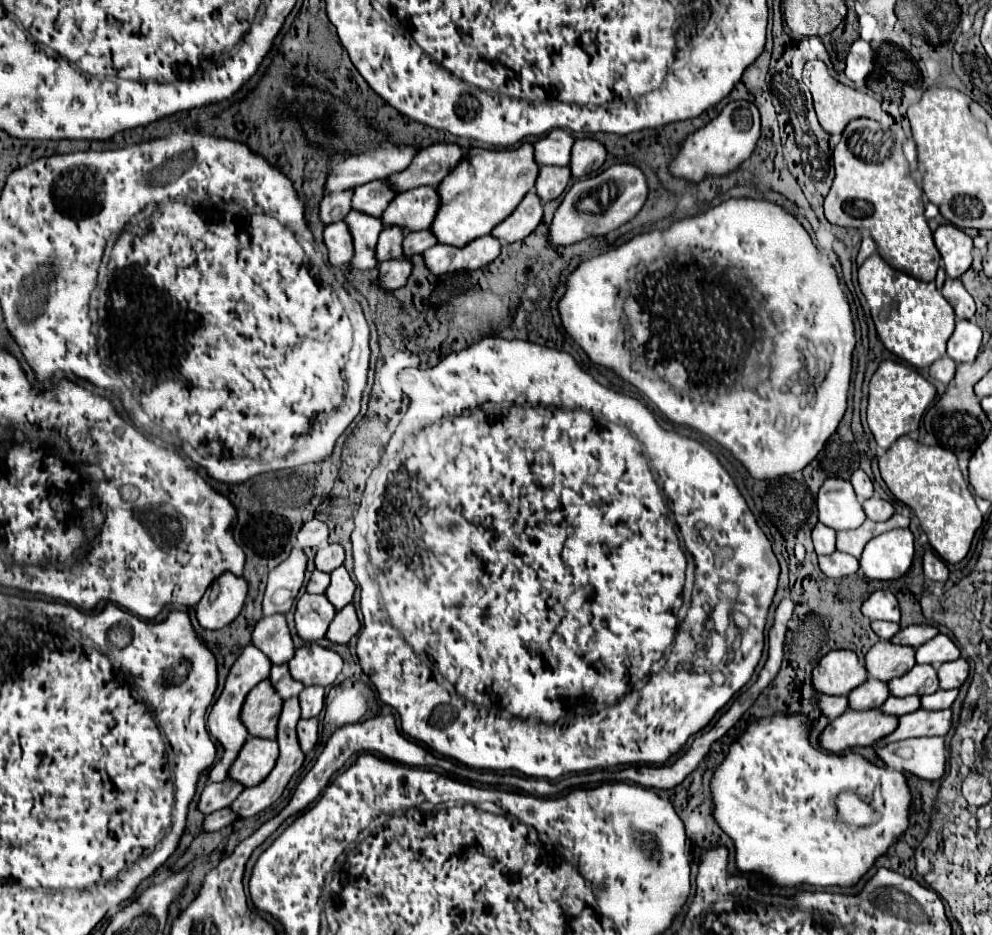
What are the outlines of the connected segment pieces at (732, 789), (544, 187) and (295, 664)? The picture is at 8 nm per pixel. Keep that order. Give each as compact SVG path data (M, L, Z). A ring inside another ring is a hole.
M788 711L760 717L750 723L750 727L734 743L730 743L728 755L714 769L710 779L712 817L716 825L734 841L738 873L756 875L764 883L780 889L794 889L802 885L852 889L908 831L912 791L900 769L878 767L852 751L834 755L814 749L810 743L810 731L812 721L808 715ZM844 789L862 799L872 799L872 807L880 813L878 823L850 831L832 805L832 797Z
M544 165L540 167L540 175L536 179L536 193L540 195L542 201L552 201L562 195L570 179L572 179L570 167Z
M308 643L296 649L296 655L288 661L290 675L304 685L320 685L328 687L334 683L338 673L344 667L344 659L340 653L322 647L318 643Z

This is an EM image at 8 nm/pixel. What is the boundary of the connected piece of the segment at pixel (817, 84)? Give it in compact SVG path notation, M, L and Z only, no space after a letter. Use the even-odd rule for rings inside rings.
M808 61L804 65L804 73L802 73L802 81L804 85L810 89L812 93L812 99L814 99L814 109L816 109L816 115L818 115L818 121L822 125L822 129L830 135L840 135L844 131L844 127L852 121L852 119L858 119L858 117L868 117L868 119L876 119L880 121L880 103L866 95L866 93L860 93L852 87L846 87L842 83L838 83L826 69L824 61Z

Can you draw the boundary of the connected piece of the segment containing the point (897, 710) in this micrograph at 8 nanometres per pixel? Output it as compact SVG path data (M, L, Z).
M892 695L880 709L890 715L906 715L906 713L920 709L920 697L918 695L912 695L912 697L894 697Z

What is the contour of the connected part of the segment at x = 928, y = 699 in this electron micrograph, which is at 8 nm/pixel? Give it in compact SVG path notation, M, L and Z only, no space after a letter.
M938 689L936 693L922 697L922 709L930 709L930 711L946 709L946 707L950 707L954 703L956 697L958 697L958 689L948 689L948 691Z

